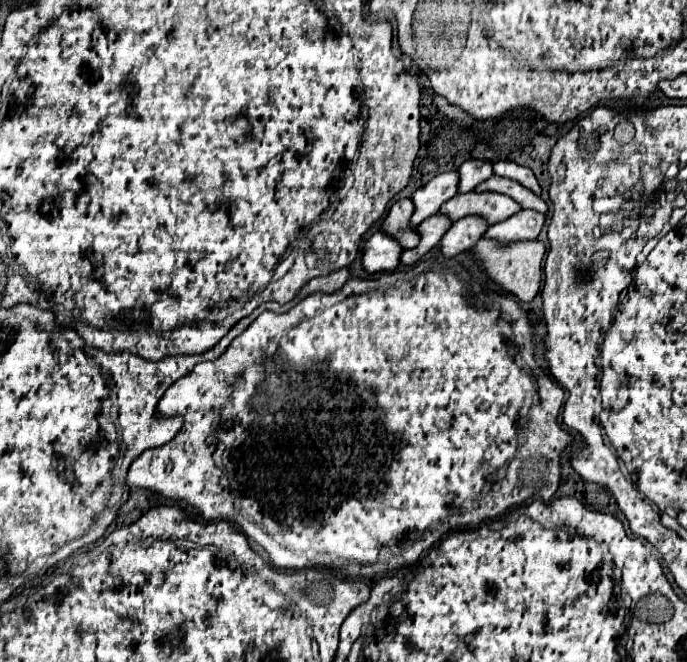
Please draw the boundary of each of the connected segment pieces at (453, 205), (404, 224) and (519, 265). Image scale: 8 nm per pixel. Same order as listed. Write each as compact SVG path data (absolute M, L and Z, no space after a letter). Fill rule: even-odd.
M467 192L457 194L449 202L441 206L441 212L447 214L451 220L459 220L469 214L483 216L489 224L497 224L501 220L507 220L509 216L517 214L521 206L513 202L513 198L505 194L493 194L493 192Z
M399 198L385 218L381 230L395 236L403 248L413 248L419 242L419 234L415 228L409 226L409 218L413 216L413 200L411 198Z
M481 238L473 246L473 252L483 262L487 276L497 282L509 294L515 294L519 300L529 302L535 298L541 286L541 260L545 256L545 244L541 240L517 240L517 242L497 242L491 238Z

